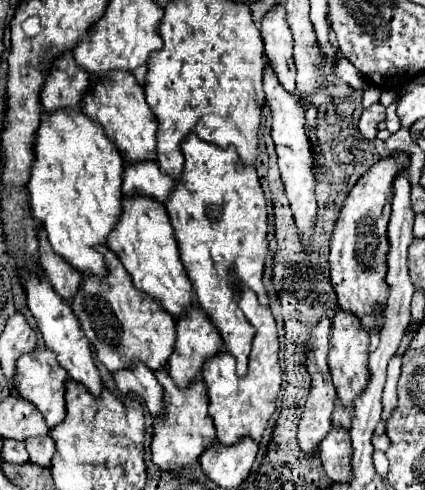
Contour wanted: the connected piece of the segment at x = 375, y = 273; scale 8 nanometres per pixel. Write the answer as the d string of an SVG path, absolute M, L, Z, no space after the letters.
M392 154L388 160L374 164L370 172L356 182L342 204L340 220L330 240L330 280L338 304L342 310L354 314L368 334L380 334L384 326L384 310L390 292L386 282L386 256L390 248L386 238L390 218L388 204L392 200L392 176L396 168L400 168L398 164L404 164L404 160L396 160L396 154Z

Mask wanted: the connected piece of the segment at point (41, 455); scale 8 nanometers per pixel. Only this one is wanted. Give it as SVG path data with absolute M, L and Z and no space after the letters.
M38 436L38 438L28 438L26 440L26 450L30 454L30 462L40 464L40 466L50 466L50 460L56 452L52 436Z

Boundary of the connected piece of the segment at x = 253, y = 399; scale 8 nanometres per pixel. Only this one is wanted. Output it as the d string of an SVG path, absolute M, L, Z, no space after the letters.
M242 288L242 298L238 302L242 312L246 314L246 320L256 328L256 336L252 342L250 362L248 362L248 374L244 378L236 376L234 370L234 356L228 352L220 352L218 358L212 358L204 368L204 382L208 386L208 398L210 398L210 416L214 418L216 426L216 438L224 446L232 446L242 442L244 438L252 438L256 444L260 444L262 434L266 430L268 420L276 412L276 394L282 386L282 370L278 362L278 334L276 334L276 322L268 308L260 308L256 294L250 288Z

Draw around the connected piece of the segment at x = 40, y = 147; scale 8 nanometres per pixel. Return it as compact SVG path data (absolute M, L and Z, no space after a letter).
M60 110L42 116L36 134L36 162L28 182L30 208L44 224L54 252L72 268L96 278L108 274L98 246L106 246L106 238L124 214L122 174L124 160L118 148L82 112Z

